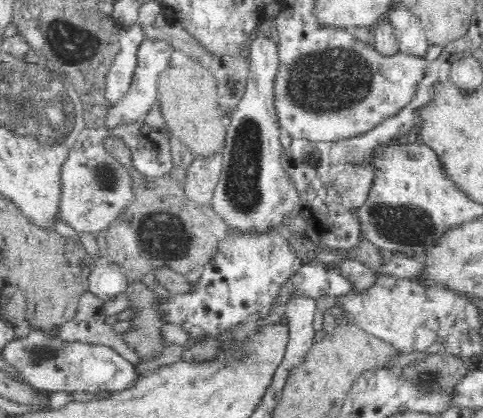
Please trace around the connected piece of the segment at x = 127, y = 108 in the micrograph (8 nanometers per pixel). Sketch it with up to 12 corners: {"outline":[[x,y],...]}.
{"outline":[[143,39],[127,94],[108,110],[107,132],[157,104],[159,75],[174,48]]}

